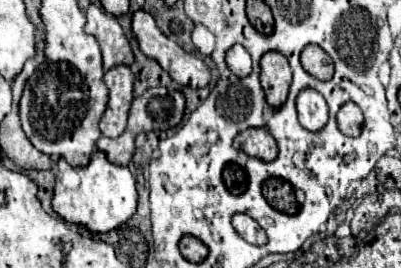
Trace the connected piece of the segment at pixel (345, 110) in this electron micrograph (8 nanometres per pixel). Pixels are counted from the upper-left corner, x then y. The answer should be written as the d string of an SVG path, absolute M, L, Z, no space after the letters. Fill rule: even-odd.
M348 101L340 107L338 111L338 127L342 133L350 135L350 137L356 137L360 131L362 131L362 123L364 123L364 117L362 117L362 111L356 103Z

